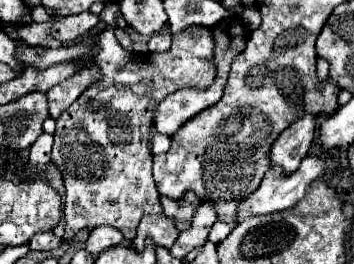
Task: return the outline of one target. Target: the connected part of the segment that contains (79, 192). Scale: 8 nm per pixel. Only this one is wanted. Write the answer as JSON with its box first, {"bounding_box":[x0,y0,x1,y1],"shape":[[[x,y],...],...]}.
{"bounding_box":[52,25,216,241],"shape":[[[190,25],[172,37],[172,47],[166,53],[130,53],[120,47],[110,27],[100,33],[100,57],[88,61],[102,69],[102,79],[90,85],[62,115],[56,119],[52,161],[62,171],[66,185],[64,221],[72,231],[86,227],[110,225],[122,231],[126,241],[136,237],[140,217],[146,213],[162,213],[160,193],[152,179],[150,139],[154,127],[154,111],[164,97],[178,89],[208,89],[216,77],[214,37],[210,27]]]}

